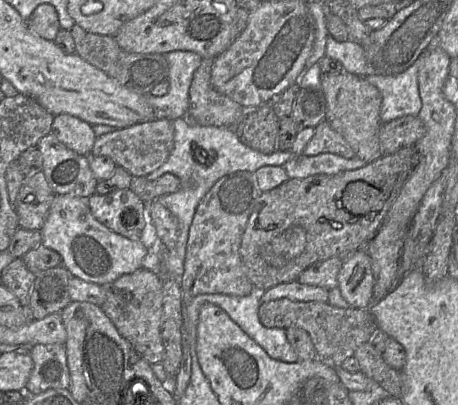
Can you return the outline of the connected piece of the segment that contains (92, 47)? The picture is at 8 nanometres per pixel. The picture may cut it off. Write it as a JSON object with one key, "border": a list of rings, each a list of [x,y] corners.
{"border":[[[76,24],[72,26],[70,33],[77,55],[132,91],[148,94],[155,85],[168,79],[168,62],[163,54],[125,51],[118,45],[114,36],[90,33]]]}

